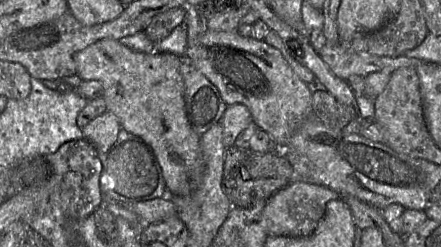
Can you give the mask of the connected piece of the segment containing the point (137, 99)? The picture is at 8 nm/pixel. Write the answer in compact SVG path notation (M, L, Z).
M101 39L73 55L77 76L96 80L103 86L102 98L107 111L119 120L121 128L141 138L153 151L162 171L169 196L187 196L199 185L204 172L200 136L192 129L186 112L184 82L180 73L180 57L172 53L142 53L114 39Z

